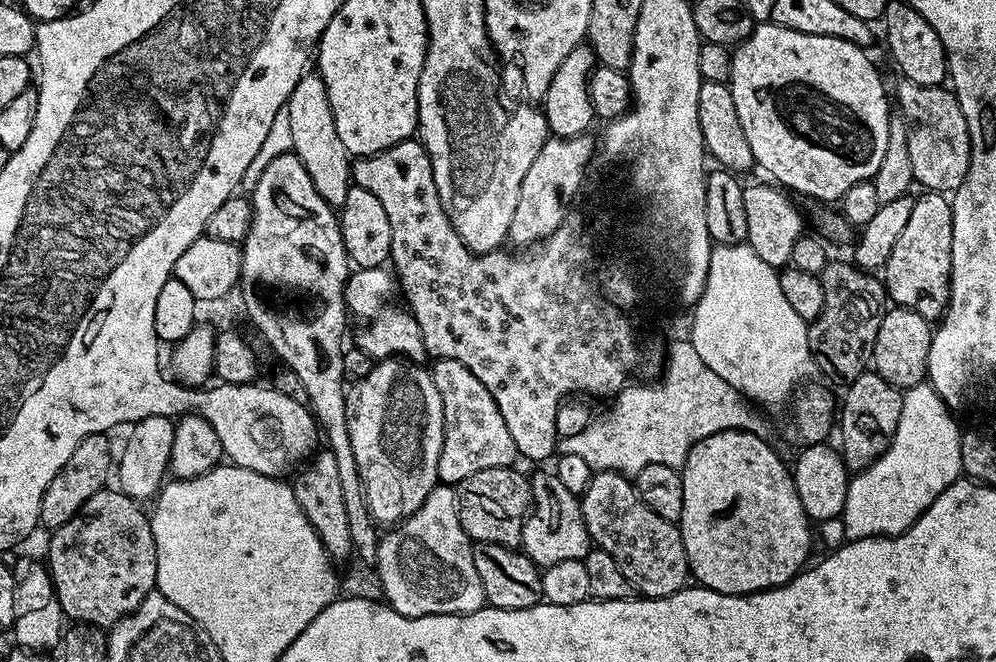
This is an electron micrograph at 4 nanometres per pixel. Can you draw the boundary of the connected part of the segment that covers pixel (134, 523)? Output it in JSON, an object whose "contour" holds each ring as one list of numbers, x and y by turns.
{"contour":[[106,486,98,490,66,522,66,526,51,529,48,540,48,556,46,563,52,575,54,590,58,594,58,602,62,606,65,617,77,624,92,624,105,630,115,629,121,620,128,619,136,607,143,602,156,588,158,574,158,554,152,533,152,521,149,513,143,512,141,505,132,500,119,487]]}

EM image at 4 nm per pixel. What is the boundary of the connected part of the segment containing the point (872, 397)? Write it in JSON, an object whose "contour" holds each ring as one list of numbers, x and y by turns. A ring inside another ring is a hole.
{"contour":[[866,370,847,385,844,400,838,404,838,436,844,464,849,473,863,472,890,446,896,433,898,418,902,418,904,392,894,387,874,370]]}

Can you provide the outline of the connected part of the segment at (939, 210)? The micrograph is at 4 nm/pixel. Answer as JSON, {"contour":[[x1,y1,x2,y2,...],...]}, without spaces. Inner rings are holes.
{"contour":[[925,191,912,201,910,218,890,250,890,258,884,263,882,279,887,299,893,305,909,308,922,314,930,322,944,315,950,294,950,270,952,269,952,202,945,193]]}

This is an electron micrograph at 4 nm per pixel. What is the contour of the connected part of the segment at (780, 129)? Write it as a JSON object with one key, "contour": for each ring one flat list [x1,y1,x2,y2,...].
{"contour":[[756,24,749,36,741,44,735,45,732,52,730,87,734,94,734,106,738,109,738,122,742,122,742,131,746,134,746,142,750,142,750,150,754,154,756,164,764,167,773,176,771,179,777,185,793,193,801,192,804,196,813,196,816,202,836,202,842,194,846,194,846,190,850,190,850,186,858,186,858,182,871,180,876,175,878,165,882,163,882,157,886,154,890,96,889,93,888,96,884,93,880,72,872,65,868,54,865,49,860,48,854,42,846,42,842,38,802,34,798,30,790,30,777,24]]}

